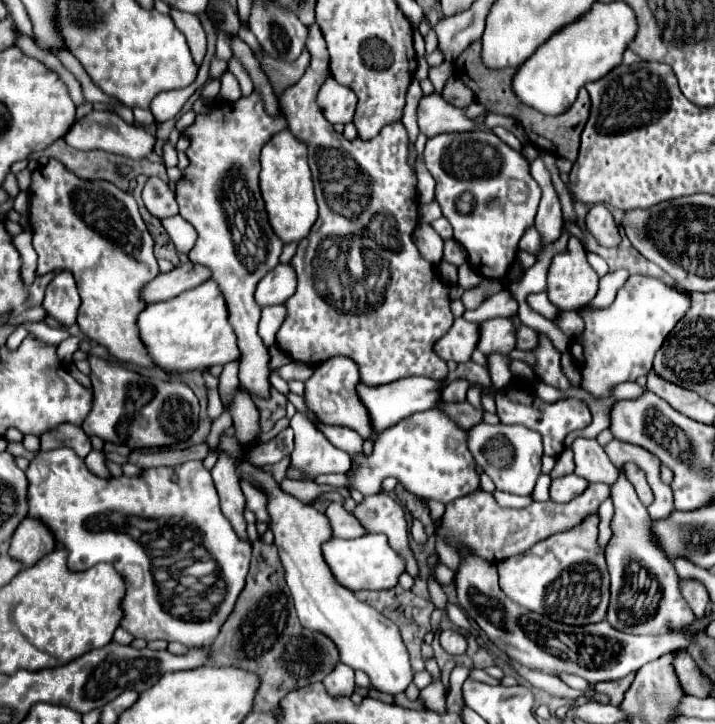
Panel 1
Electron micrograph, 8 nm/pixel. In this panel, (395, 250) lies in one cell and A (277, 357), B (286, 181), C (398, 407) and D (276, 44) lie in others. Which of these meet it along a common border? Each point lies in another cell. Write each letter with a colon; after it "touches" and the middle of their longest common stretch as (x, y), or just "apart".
A: touches (284, 351)
B: touches (311, 177)
C: touches (400, 378)
D: touches (307, 38)

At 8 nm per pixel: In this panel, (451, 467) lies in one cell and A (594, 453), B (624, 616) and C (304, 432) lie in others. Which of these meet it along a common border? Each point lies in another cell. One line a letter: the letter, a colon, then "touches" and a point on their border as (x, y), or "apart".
A: apart
B: apart
C: touches (351, 463)

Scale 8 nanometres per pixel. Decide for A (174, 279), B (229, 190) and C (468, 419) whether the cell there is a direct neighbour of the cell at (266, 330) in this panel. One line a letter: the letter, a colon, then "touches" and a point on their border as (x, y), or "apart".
A: apart
B: touches (258, 331)
C: apart

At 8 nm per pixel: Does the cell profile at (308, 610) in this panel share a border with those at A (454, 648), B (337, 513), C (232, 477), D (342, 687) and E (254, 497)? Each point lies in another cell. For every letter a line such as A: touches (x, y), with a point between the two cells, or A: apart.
A: apart
B: touches (329, 524)
C: touches (236, 468)
D: touches (347, 664)
E: touches (266, 504)

